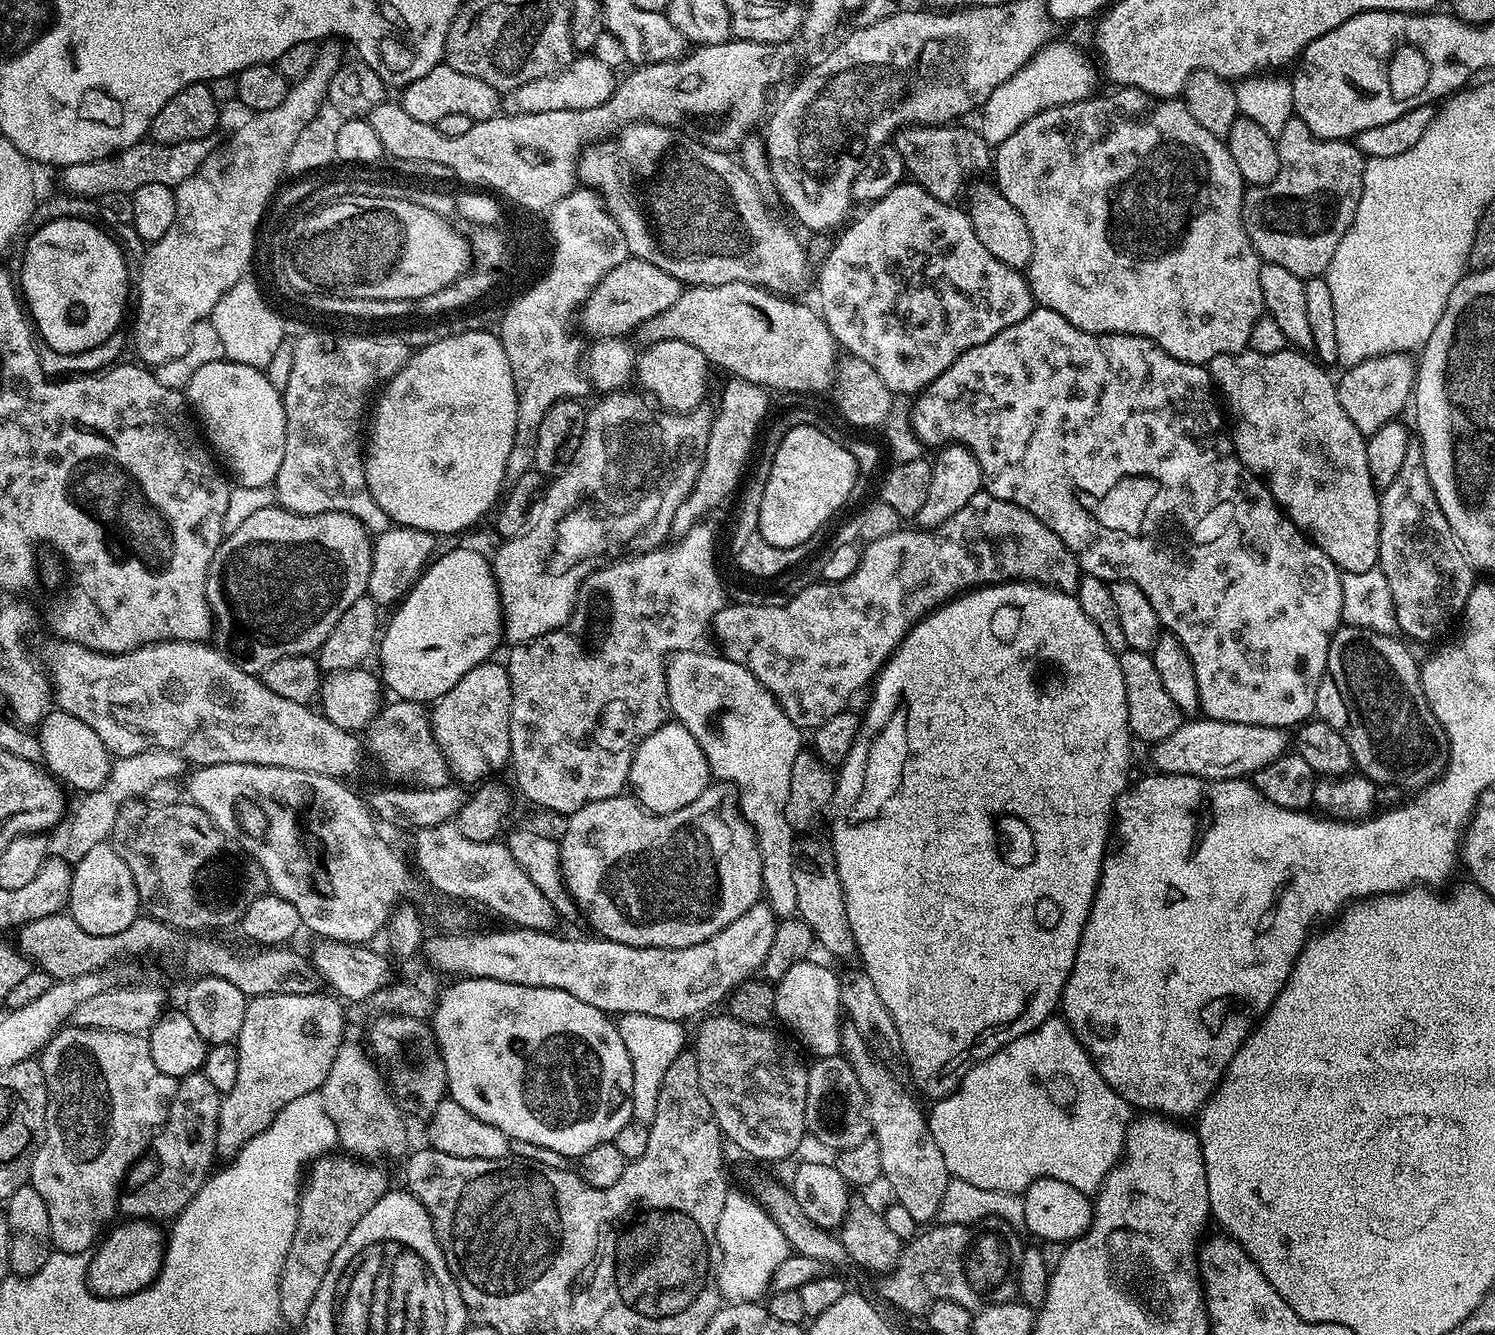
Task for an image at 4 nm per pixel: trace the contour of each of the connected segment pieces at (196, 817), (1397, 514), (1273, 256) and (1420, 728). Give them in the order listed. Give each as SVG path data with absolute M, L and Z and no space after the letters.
M143 799L125 801L114 818L110 843L118 858L130 866L143 911L174 930L235 927L247 907L269 891L263 870L250 866L243 855L231 860L224 849L229 837L191 802L174 804L170 810L150 810Z
M1409 443L1406 450L1406 458L1402 461L1402 470L1398 470L1398 478L1390 482L1390 486L1379 493L1380 498L1380 568L1382 574L1386 576L1387 585L1390 586L1390 593L1393 594L1394 610L1397 614L1397 624L1399 631L1405 637L1410 636L1414 640L1432 640L1435 636L1440 636L1452 623L1457 623L1458 617L1463 613L1466 606L1466 598L1470 598L1470 590L1474 583L1474 569L1472 563L1468 561L1468 556L1464 552L1464 547L1456 539L1454 530L1450 530L1450 522L1446 522L1446 514L1442 514L1442 506L1438 506L1438 498L1434 494L1434 486L1430 484L1430 474L1426 474L1424 465L1424 451L1419 443Z
M1295 118L1286 122L1278 137L1278 147L1280 169L1274 182L1253 184L1244 193L1244 229L1250 242L1256 247L1261 261L1283 266L1290 270L1290 274L1301 278L1324 276L1330 266L1330 258L1334 258L1334 250L1338 250L1338 242L1342 242L1346 230L1356 217L1358 202L1364 189L1366 158L1356 148L1355 143L1318 138L1310 130L1310 126L1306 126L1306 122Z
M1341 626L1332 635L1328 670L1316 695L1315 715L1338 730L1350 746L1355 767L1377 786L1389 784L1405 790L1427 788L1448 766L1448 735L1438 722L1420 681L1420 664L1403 639L1374 630Z

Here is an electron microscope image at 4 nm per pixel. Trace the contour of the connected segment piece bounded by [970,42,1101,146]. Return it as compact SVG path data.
M1060 43L1045 44L1038 49L1014 75L1006 78L1006 82L1002 82L990 94L990 98L986 98L984 104L971 113L972 131L990 146L1000 145L1006 138L1010 138L1010 134L1014 134L1014 130L1018 130L1018 126L1030 122L1030 118L1045 112L1047 108L1073 104L1097 95L1096 83L1099 82L1101 73L1098 68L1096 73L1091 58L1072 44Z

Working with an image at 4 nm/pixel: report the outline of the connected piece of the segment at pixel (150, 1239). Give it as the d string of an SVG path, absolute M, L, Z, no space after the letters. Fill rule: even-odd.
M128 1218L125 1221L125 1224L117 1223L91 1253L88 1286L98 1296L115 1298L141 1292L156 1281L160 1268L164 1265L166 1236L165 1233L160 1233L160 1228L156 1225L159 1223L148 1218Z

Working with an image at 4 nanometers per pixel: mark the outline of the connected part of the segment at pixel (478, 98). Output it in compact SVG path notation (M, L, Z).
M446 62L434 66L430 74L422 74L422 78L407 84L403 92L402 103L406 114L427 124L436 124L438 118L449 114L466 114L473 122L489 120L502 108L501 93L494 86L490 86L490 82L482 82L482 78L470 78L470 74L454 70Z

